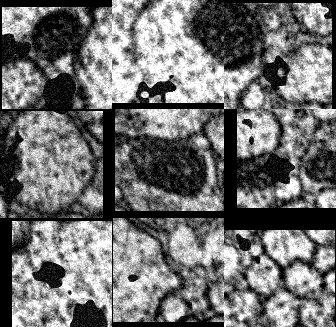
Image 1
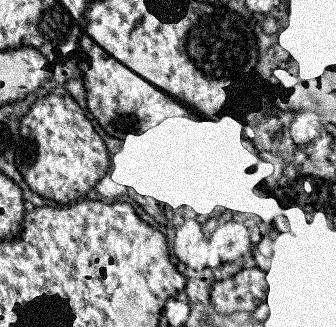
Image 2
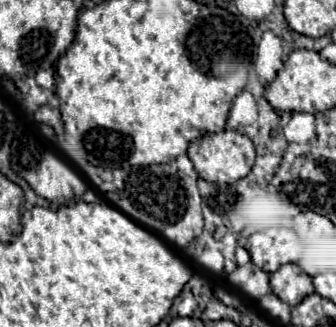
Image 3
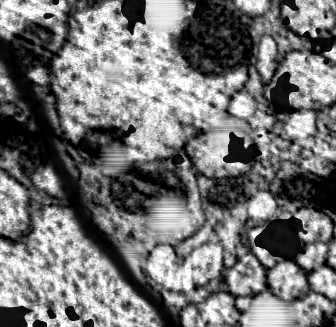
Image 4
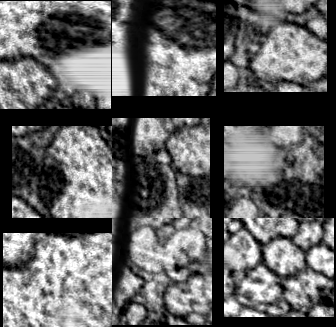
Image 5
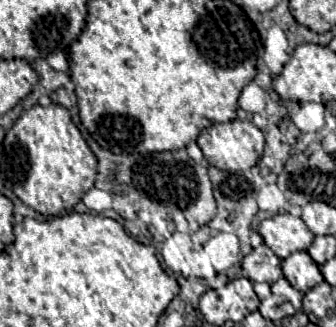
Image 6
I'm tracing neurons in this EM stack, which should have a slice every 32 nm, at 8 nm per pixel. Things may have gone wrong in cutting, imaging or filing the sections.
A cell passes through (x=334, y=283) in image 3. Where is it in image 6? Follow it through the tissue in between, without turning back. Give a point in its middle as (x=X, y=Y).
(x=335, y=272)

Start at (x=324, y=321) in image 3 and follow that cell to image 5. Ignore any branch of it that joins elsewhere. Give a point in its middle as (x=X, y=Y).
(x=304, y=291)

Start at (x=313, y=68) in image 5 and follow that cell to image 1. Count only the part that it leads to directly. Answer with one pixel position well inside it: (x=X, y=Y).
(x=315, y=74)

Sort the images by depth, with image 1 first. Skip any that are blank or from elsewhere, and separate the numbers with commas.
1, 2, 5, 4, 6, 3

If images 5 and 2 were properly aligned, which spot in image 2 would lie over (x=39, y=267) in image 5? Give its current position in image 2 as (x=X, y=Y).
(x=29, y=241)

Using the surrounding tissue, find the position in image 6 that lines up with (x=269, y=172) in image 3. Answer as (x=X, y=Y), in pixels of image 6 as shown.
(x=277, y=162)

